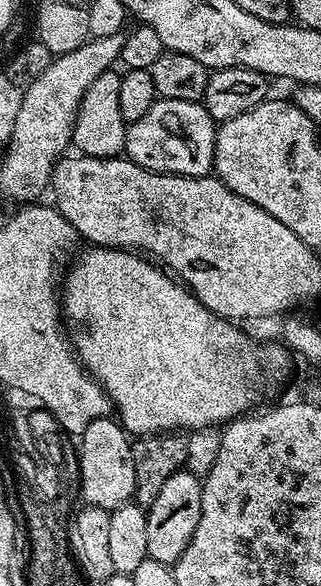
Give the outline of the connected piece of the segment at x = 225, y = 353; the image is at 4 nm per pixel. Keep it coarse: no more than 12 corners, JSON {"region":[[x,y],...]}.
{"region":[[91,246],[62,277],[75,359],[132,437],[252,411],[258,344],[158,263]]}

